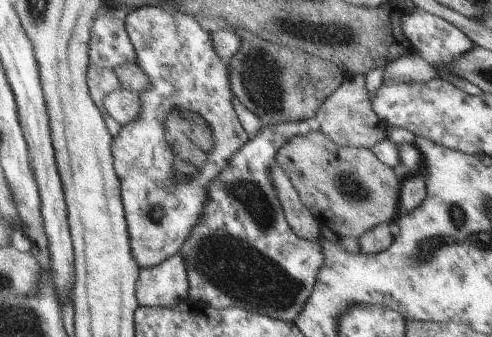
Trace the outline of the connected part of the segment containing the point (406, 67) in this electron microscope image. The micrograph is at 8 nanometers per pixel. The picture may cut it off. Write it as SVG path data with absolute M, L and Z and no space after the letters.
M414 51L388 64L383 79L406 81L406 83L425 83L437 76L437 72L428 64L428 61Z

